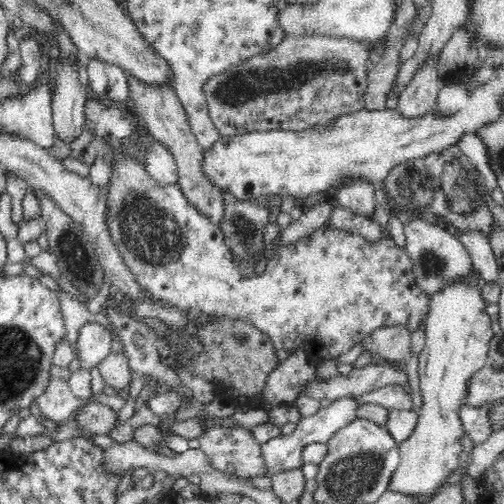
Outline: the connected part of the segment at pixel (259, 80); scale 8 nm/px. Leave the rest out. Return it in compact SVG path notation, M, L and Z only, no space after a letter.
M328 35L286 36L276 49L212 75L202 86L214 127L224 136L276 129L301 131L364 109L371 44Z

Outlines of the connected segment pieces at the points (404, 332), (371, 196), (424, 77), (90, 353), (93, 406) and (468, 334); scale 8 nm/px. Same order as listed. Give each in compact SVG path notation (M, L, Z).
M400 324L377 328L362 340L364 351L376 353L388 362L402 363L411 354L410 334L410 329Z
M346 180L336 184L336 199L339 205L343 205L354 213L371 218L376 208L374 186L363 180Z
M436 57L420 65L399 94L397 108L404 117L425 115L435 106L438 90L443 84L438 64L439 58Z
M86 323L80 328L76 353L81 368L90 369L108 356L112 348L112 333L99 323Z
M88 398L75 417L76 427L85 434L104 435L115 428L116 410L102 404L100 400Z
M474 267L468 278L430 296L425 320L426 340L417 367L422 406L414 432L399 444L400 464L387 486L387 490L396 494L410 498L421 496L429 502L430 496L462 466L461 454L469 446L459 416L460 408L467 400L470 376L488 366L489 344L494 335L490 316L484 311L487 304L478 289L480 283L481 276Z

